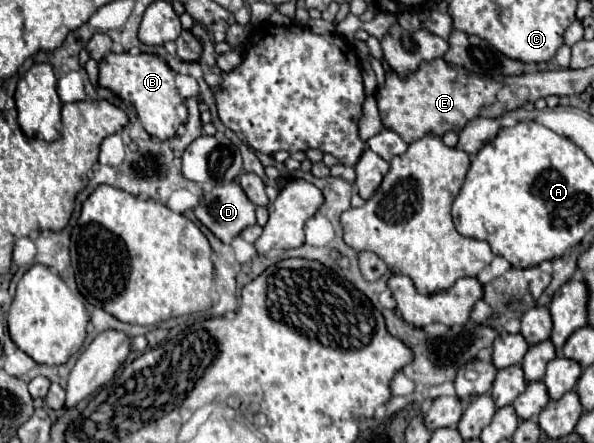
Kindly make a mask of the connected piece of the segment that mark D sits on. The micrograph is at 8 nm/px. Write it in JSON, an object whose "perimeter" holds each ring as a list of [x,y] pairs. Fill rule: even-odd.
{"perimeter":[[[227,182],[201,196],[195,206],[195,216],[223,244],[231,244],[243,228],[255,224],[255,206],[237,182]]]}

